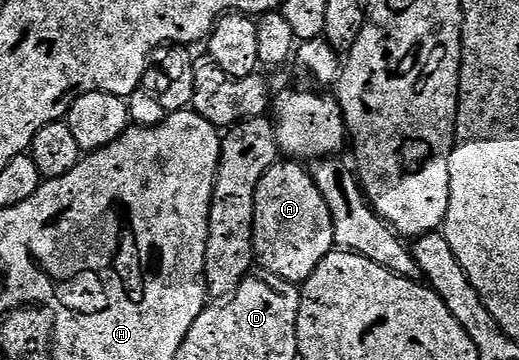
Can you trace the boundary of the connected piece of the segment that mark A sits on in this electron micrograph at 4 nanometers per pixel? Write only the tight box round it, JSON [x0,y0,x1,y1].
[255,159,336,283]

